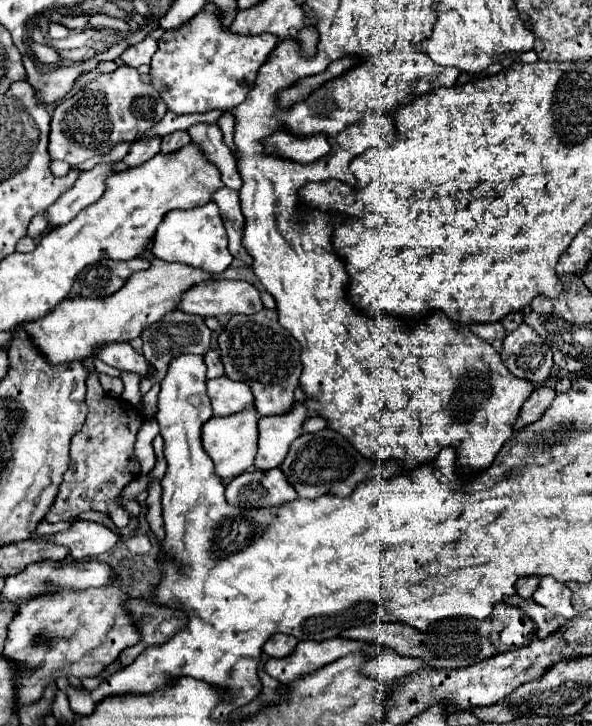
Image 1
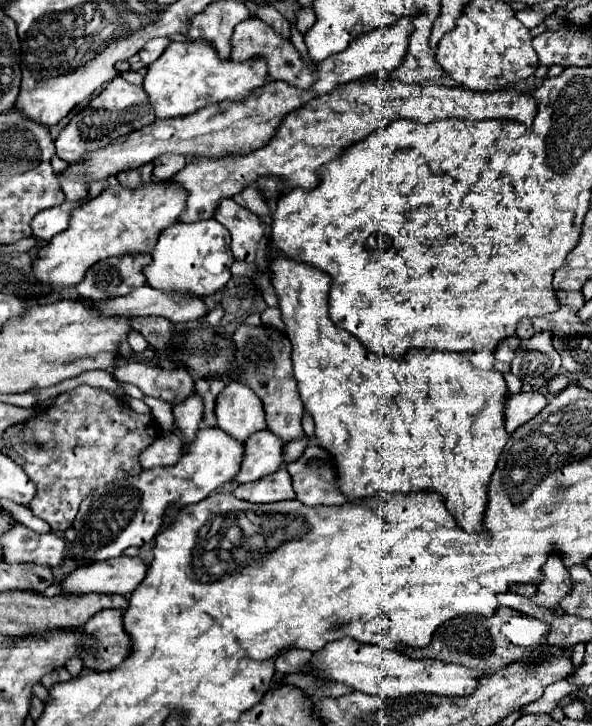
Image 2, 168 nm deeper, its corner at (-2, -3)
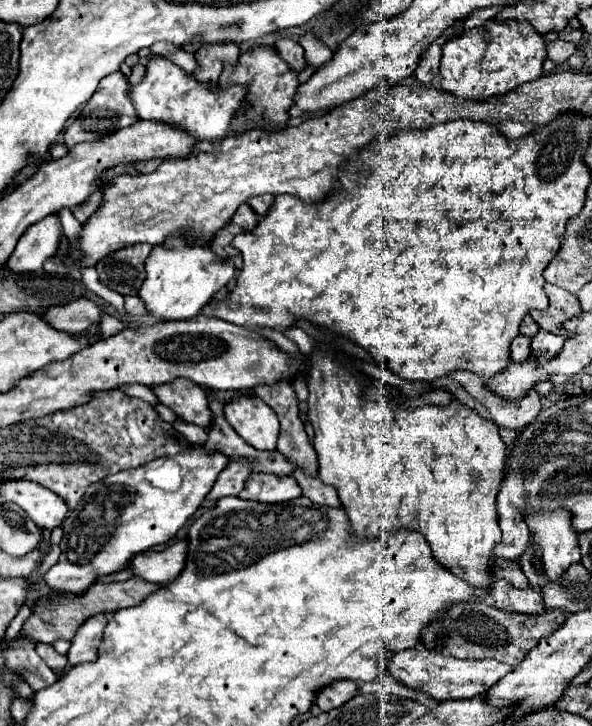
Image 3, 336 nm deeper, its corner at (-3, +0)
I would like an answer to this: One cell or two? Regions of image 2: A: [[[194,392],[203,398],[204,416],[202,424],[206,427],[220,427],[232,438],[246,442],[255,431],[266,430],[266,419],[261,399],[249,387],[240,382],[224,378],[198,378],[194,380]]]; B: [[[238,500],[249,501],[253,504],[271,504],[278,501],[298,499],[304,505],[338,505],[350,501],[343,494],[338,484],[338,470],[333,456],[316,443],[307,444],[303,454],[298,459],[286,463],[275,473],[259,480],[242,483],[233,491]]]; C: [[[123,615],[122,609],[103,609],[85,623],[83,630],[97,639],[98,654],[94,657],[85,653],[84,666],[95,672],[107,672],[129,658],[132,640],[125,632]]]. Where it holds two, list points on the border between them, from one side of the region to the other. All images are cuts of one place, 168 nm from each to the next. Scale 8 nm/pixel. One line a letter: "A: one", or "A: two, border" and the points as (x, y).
A: two, border (227, 380), (214, 399), (213, 413), (216, 426)
B: two, border (285, 467), (291, 482), (296, 497)
C: one

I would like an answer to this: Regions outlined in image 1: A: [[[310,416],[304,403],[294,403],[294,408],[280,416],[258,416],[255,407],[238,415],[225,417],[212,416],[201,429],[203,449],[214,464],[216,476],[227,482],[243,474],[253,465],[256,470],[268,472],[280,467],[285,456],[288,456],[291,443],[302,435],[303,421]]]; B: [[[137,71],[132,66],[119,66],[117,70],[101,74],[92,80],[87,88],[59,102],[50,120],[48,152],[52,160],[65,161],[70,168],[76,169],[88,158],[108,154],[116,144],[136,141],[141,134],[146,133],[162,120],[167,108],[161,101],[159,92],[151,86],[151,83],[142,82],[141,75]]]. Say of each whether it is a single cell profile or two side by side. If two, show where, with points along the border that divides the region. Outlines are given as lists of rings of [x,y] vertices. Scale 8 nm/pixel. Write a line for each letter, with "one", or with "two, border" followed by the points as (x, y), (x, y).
A: two, border (259, 416), (256, 423), (257, 448), (254, 463)
B: one

